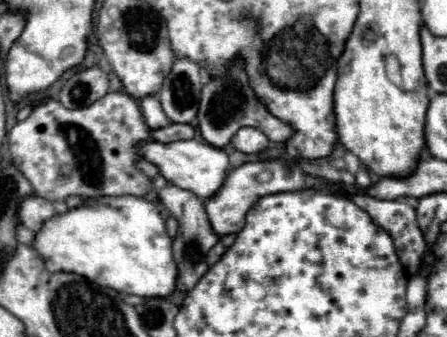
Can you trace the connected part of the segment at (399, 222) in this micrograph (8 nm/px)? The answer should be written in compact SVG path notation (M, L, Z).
M364 192L350 194L348 198L354 204L362 206L362 210L366 210L370 218L394 238L400 262L410 274L416 274L422 264L422 254L426 250L424 236L416 222L416 210L404 202L380 200Z

